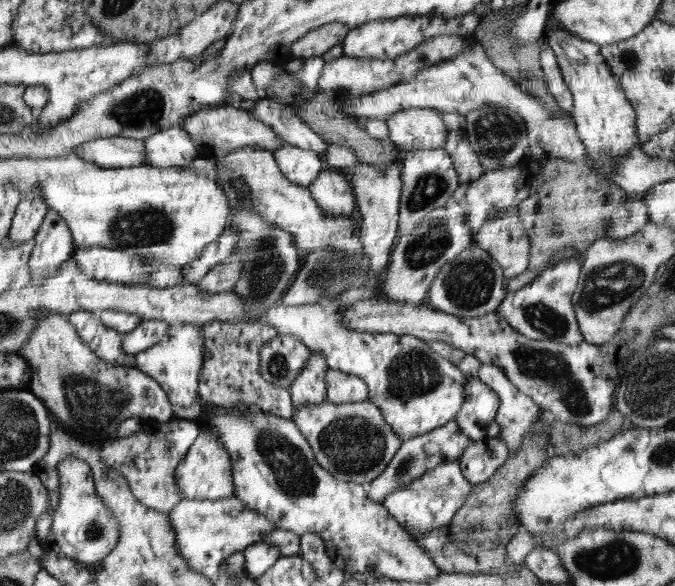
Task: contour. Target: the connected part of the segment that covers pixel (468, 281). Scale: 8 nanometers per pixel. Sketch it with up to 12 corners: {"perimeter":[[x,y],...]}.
{"perimeter":[[476,244],[440,270],[432,309],[459,318],[496,313],[503,268]]}

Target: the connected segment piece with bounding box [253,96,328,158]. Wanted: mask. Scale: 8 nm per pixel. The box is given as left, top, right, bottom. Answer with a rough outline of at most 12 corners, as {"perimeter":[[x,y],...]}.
{"perimeter":[[266,96],[258,120],[284,143],[315,151],[328,144],[286,105]]}

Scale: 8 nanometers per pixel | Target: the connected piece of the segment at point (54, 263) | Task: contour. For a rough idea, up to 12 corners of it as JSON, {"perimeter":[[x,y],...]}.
{"perimeter":[[49,210],[28,263],[32,282],[57,275],[75,248],[66,221]]}

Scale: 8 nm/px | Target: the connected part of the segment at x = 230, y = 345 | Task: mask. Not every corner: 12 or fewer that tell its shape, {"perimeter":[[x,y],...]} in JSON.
{"perimeter":[[208,322],[200,401],[252,404],[292,419],[289,390],[259,374],[277,335],[260,323]]}

